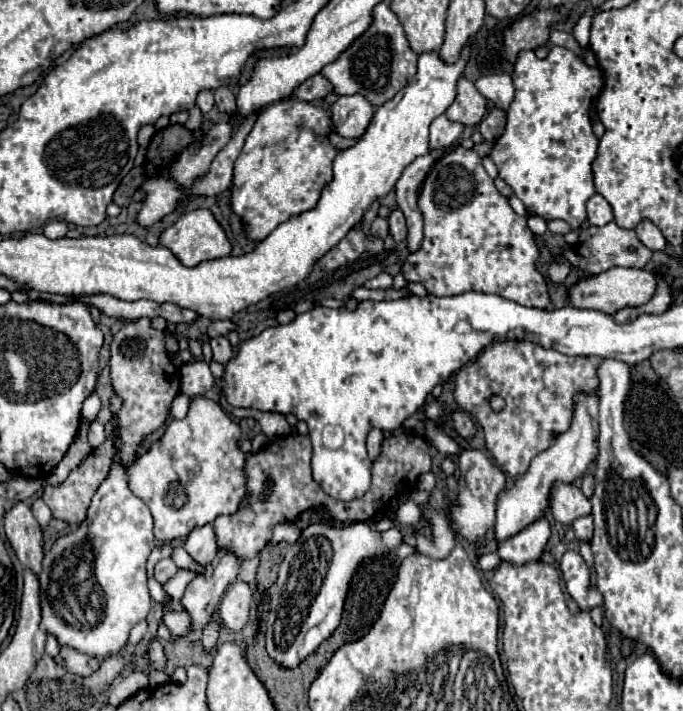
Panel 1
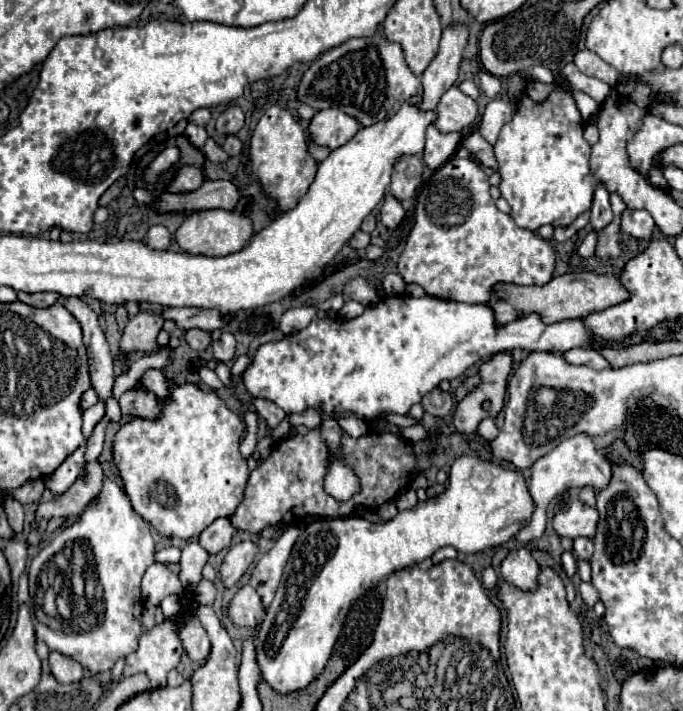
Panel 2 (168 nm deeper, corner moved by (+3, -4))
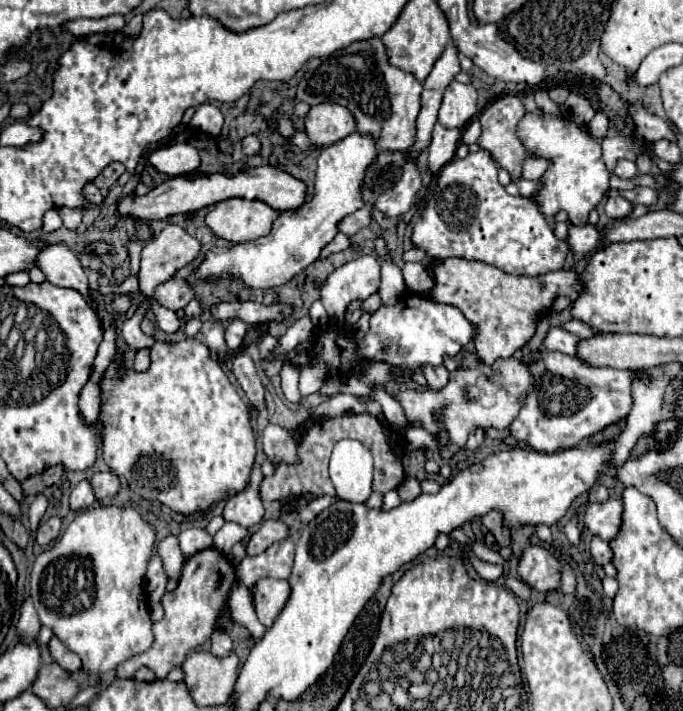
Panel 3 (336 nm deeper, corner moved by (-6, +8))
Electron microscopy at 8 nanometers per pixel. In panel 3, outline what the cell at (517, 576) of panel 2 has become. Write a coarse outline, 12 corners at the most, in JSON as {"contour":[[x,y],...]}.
{"contour":[[528,546],[518,574],[542,594],[560,590],[562,564]]}

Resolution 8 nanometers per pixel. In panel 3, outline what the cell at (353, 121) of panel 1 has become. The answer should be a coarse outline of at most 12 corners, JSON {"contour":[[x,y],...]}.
{"contour":[[338,104],[312,106],[304,118],[310,144],[330,146],[356,130]]}

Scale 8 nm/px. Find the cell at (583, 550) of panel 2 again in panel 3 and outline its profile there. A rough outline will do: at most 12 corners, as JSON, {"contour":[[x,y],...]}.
{"contour":[[592,538],[590,552],[598,566],[612,560],[610,544]]}

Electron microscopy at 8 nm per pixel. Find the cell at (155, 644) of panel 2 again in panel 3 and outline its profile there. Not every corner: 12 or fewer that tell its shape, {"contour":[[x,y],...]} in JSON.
{"contour":[[216,548],[184,564],[162,596],[152,648],[116,678],[148,666],[166,678],[208,642],[228,612],[234,564]]}

